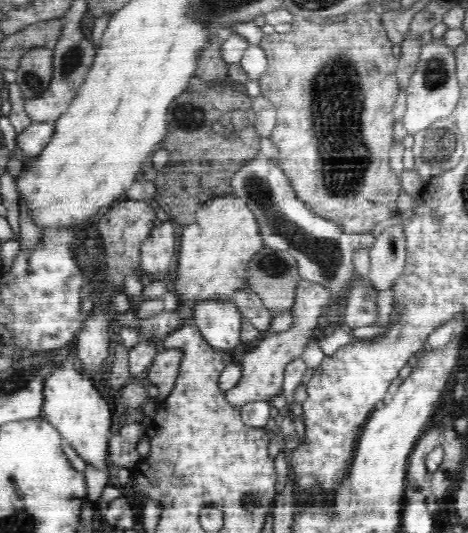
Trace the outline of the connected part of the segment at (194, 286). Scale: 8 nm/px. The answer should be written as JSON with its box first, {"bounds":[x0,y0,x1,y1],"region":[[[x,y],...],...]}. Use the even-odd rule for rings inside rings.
{"bounds":[168,195,274,334],"region":[[[231,195],[208,200],[208,203],[195,211],[195,215],[195,223],[186,224],[182,229],[176,277],[168,281],[168,288],[178,297],[180,303],[183,300],[231,297],[244,313],[243,317],[250,319],[256,329],[267,334],[274,316],[245,280],[246,263],[264,246],[254,214],[240,199]]]}

